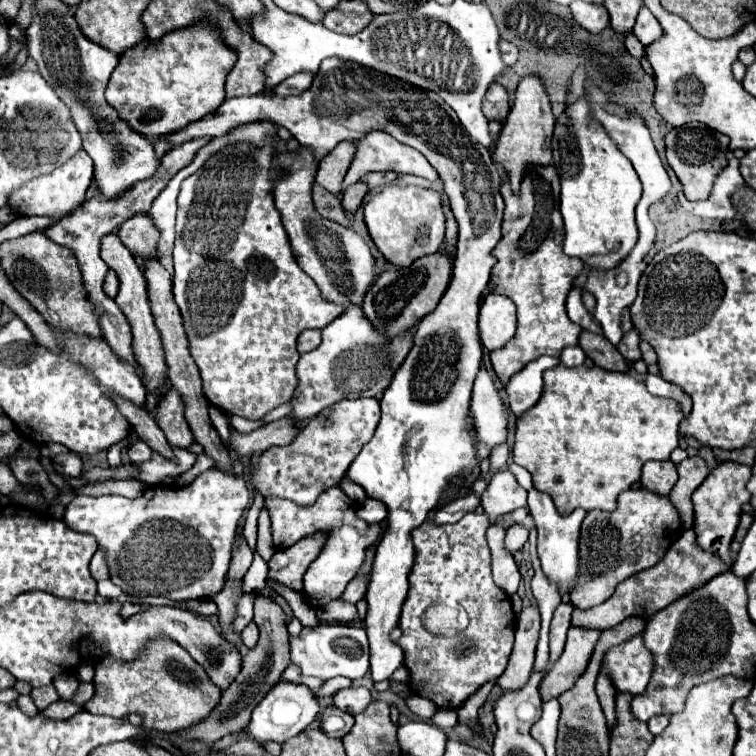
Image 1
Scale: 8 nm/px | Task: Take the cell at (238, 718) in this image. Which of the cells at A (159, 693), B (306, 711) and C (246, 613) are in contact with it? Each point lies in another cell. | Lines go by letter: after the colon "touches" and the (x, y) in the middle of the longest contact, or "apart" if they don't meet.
A: touches (206, 716)
B: touches (260, 701)
C: touches (253, 608)

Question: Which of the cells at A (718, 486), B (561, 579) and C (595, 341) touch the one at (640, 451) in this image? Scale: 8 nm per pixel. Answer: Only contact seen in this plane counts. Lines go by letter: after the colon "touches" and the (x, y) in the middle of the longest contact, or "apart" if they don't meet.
A: apart
B: touches (554, 503)
C: touches (609, 369)

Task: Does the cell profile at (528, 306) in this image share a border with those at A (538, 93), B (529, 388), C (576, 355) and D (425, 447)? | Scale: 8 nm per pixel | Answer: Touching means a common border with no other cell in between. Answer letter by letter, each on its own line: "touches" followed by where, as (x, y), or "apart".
A: touches (522, 176)
B: touches (531, 361)
C: touches (567, 347)
D: touches (501, 232)

